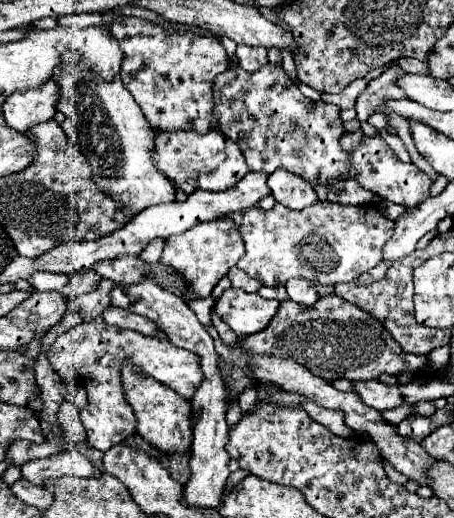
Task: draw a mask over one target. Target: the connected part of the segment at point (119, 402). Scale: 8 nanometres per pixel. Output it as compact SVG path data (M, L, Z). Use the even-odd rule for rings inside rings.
M101 318L83 322L75 326L73 330L61 334L53 342L47 356L55 372L67 384L77 386L77 372L82 379L82 385L89 396L89 404L81 410L81 420L87 430L87 442L101 452L107 452L115 444L123 442L123 436L129 436L137 426L137 418L131 406L123 398L119 366L123 364L125 358L131 360L137 368L141 368L149 376L153 376L155 380L173 388L177 394L181 394L189 402L193 394L197 392L197 386L205 380L199 358L193 352L181 350L173 346L171 342L159 340L155 336L143 336L133 330L121 330L117 326L109 326Z

